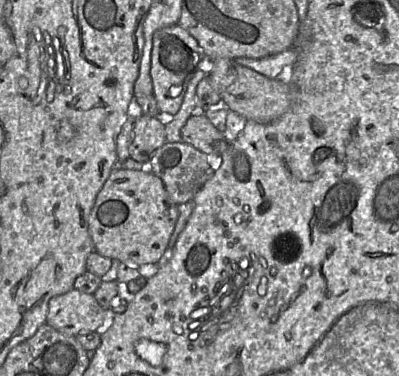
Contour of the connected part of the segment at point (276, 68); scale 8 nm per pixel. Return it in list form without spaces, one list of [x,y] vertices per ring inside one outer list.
[[[292,47],[264,58],[238,58],[236,60],[239,64],[249,67],[270,79],[278,79],[290,84],[291,71],[296,59],[297,51]]]

